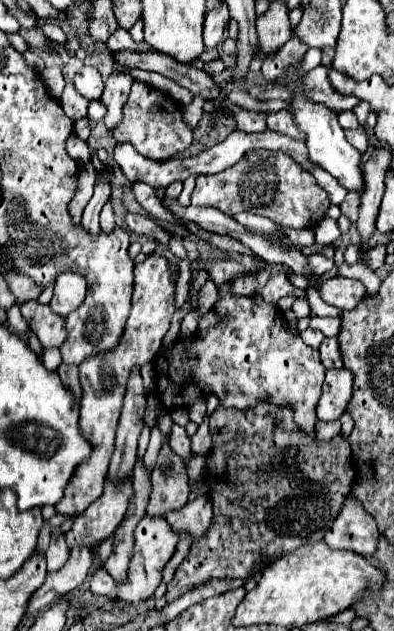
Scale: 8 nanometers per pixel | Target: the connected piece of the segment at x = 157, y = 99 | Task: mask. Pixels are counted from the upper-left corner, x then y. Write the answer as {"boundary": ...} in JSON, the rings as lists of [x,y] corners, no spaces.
{"boundary":[[[134,81],[128,103],[124,107],[124,119],[112,133],[118,141],[132,143],[134,149],[148,159],[164,161],[184,151],[192,143],[192,127],[184,121],[184,109],[166,93],[150,87],[144,81]]]}

